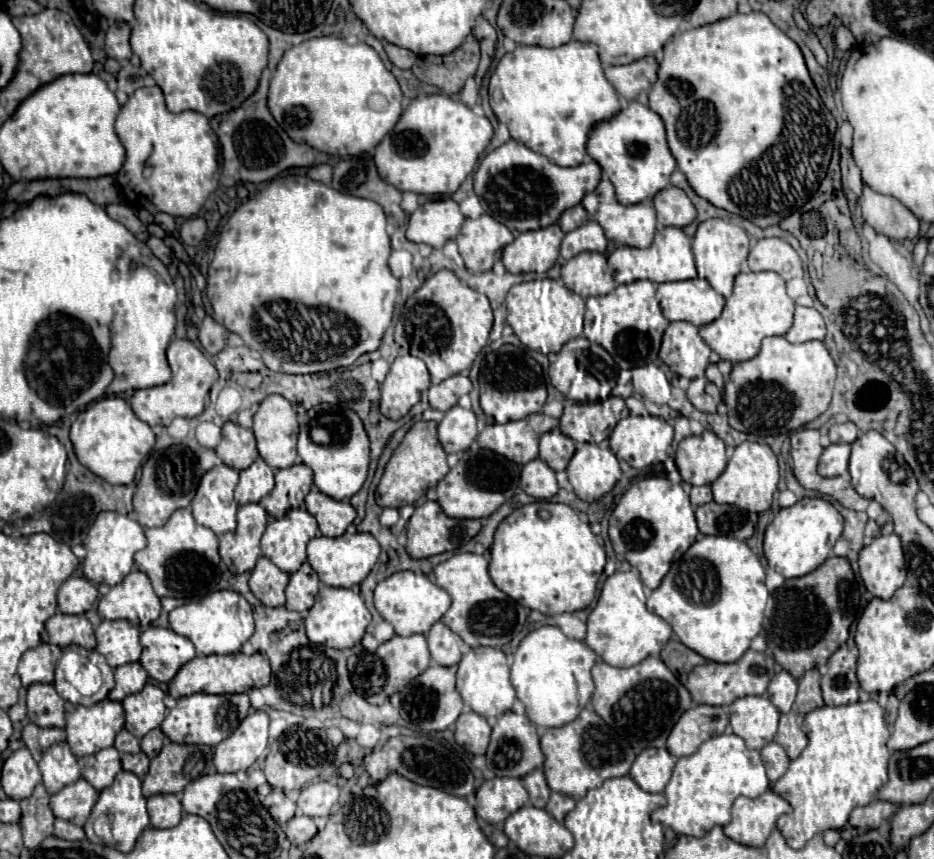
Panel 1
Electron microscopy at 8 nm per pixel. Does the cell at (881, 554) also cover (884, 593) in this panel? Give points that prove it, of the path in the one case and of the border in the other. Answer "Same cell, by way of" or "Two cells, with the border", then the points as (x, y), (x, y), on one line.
Same cell, by way of (883, 574)

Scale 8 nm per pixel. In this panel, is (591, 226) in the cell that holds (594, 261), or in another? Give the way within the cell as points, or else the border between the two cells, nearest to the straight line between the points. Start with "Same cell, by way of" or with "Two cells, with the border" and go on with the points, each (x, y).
Two cells, with the border (562, 262), (571, 260), (572, 258), (574, 258), (574, 256), (580, 254), (580, 252), (592, 251), (606, 254)

